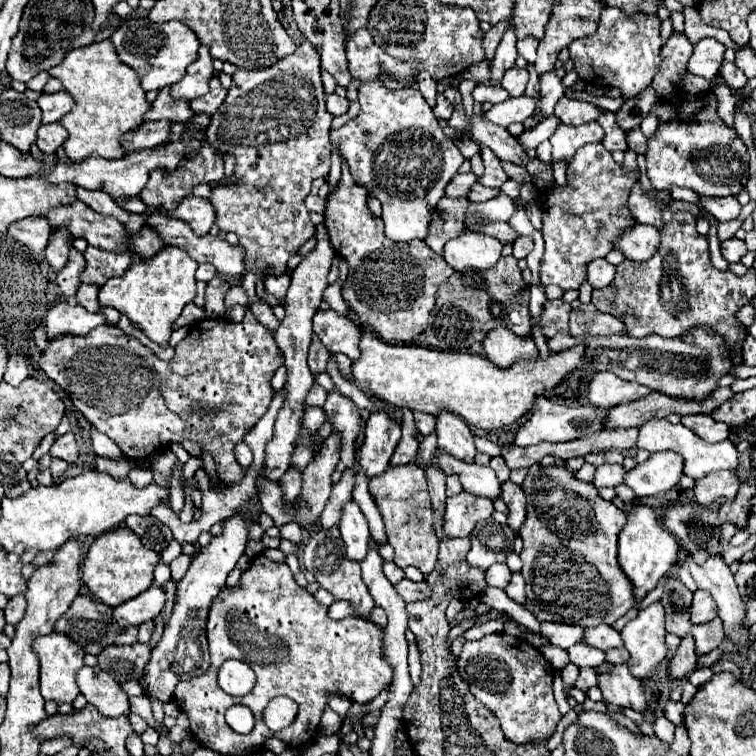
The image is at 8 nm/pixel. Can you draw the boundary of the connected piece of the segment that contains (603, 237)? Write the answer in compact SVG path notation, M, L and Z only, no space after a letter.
M588 144L576 152L576 158L568 164L566 176L566 188L552 186L544 194L548 198L548 212L542 218L546 250L540 260L542 284L556 284L562 290L578 288L586 280L586 264L604 258L612 250L614 238L636 224L626 202L640 174L624 174L622 166L612 160L602 144Z

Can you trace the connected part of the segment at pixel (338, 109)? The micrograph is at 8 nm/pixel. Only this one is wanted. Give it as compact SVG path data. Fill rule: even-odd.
M328 94L326 96L326 106L334 116L340 116L348 110L348 98L340 98L338 94Z

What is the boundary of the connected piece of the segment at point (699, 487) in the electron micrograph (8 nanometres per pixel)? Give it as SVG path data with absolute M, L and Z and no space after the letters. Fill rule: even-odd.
M732 470L724 472L712 472L706 478L696 480L694 486L694 496L700 504L710 506L722 500L734 500L740 488L740 478Z

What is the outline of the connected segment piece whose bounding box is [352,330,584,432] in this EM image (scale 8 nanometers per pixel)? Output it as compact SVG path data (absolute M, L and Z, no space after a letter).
M364 330L360 338L360 352L362 356L352 364L354 380L358 380L362 388L370 388L378 398L398 408L408 406L412 410L428 412L428 414L438 414L440 410L448 410L448 412L462 416L468 424L490 432L500 426L508 426L516 422L520 416L532 410L534 398L538 394L542 394L548 388L558 386L574 368L580 368L584 348L576 346L572 350L564 350L556 356L548 356L548 360L538 358L532 362L516 362L510 368L502 370L502 368L496 368L490 360L470 354L470 352L440 352L440 350L430 350L430 348L420 348L420 346L392 346L376 338L374 332Z

